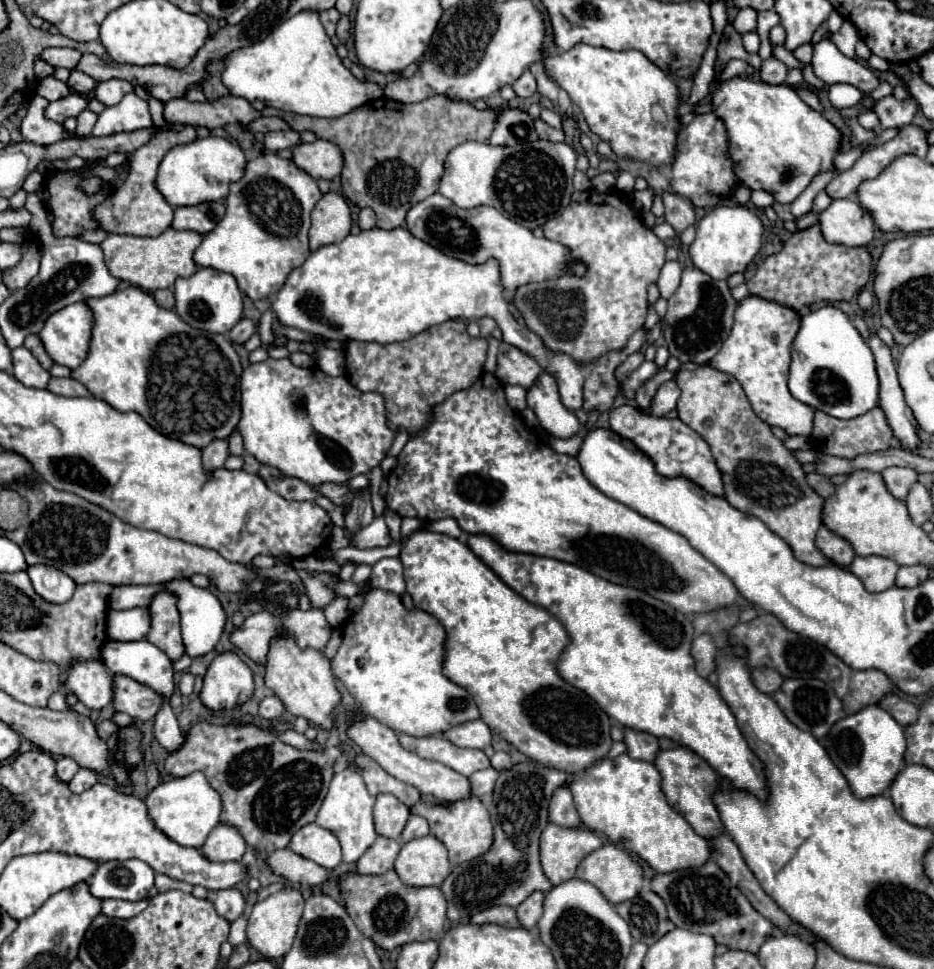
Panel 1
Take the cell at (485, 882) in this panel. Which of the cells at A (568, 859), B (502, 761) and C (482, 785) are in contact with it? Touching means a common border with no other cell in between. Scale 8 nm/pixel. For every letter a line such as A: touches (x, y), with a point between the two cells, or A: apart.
A: touches (539, 856)
B: touches (507, 768)
C: touches (493, 786)

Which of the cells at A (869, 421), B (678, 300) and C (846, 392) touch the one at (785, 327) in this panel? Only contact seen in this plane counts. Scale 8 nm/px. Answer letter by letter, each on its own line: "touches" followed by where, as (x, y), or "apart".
A: touches (813, 423)
B: touches (728, 334)
C: touches (789, 371)

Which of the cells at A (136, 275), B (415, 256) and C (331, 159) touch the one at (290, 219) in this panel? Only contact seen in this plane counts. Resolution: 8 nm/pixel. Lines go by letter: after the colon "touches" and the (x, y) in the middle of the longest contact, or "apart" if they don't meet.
A: touches (194, 252)
B: touches (290, 272)
C: touches (303, 170)

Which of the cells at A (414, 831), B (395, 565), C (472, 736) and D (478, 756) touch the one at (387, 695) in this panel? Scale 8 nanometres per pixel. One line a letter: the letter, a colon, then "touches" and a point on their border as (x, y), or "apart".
A: apart
B: touches (386, 590)
C: touches (460, 724)
D: touches (419, 737)

